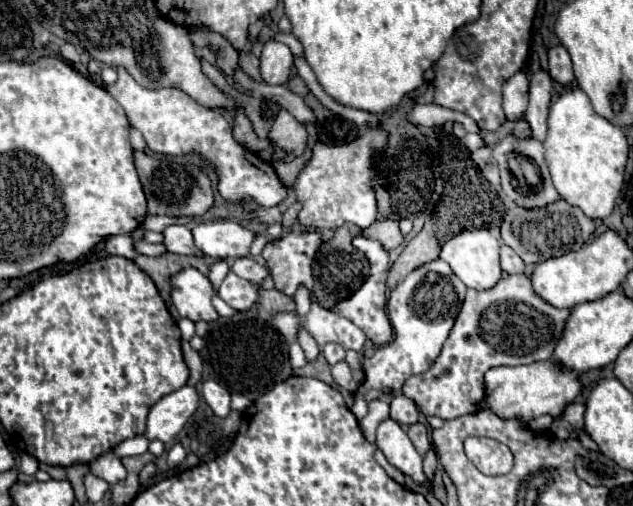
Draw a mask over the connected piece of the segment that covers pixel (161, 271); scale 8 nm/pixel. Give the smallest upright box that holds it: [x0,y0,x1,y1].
[135,253,211,305]

